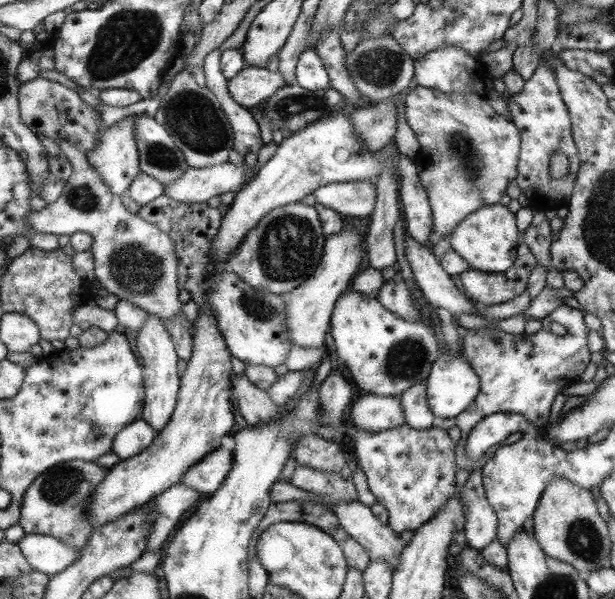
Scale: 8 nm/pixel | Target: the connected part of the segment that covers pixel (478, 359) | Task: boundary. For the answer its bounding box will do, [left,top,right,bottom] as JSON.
[454,303,591,475]

